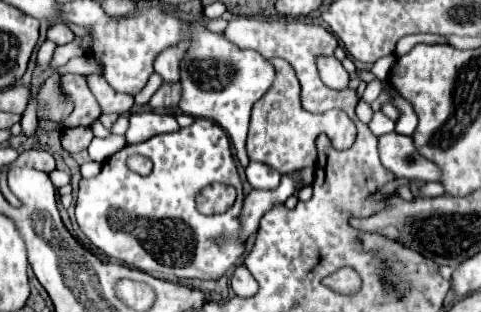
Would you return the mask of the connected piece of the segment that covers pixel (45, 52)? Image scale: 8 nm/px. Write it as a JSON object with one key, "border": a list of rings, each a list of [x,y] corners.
{"border":[[[49,39],[39,47],[39,53],[37,53],[37,65],[39,65],[39,71],[43,71],[43,69],[49,65],[55,47],[57,47],[57,45],[55,45],[53,41],[49,41]]]}

